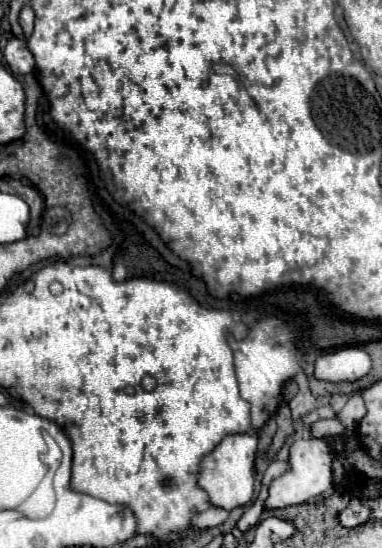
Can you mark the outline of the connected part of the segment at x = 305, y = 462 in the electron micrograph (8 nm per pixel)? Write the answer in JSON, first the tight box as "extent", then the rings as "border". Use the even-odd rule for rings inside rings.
{"extent":[267,439,333,509],"border":[[[299,439],[291,445],[289,451],[291,451],[289,455],[291,469],[289,473],[283,473],[279,479],[271,483],[267,509],[303,505],[333,487],[333,449],[329,447],[327,439]]]}

